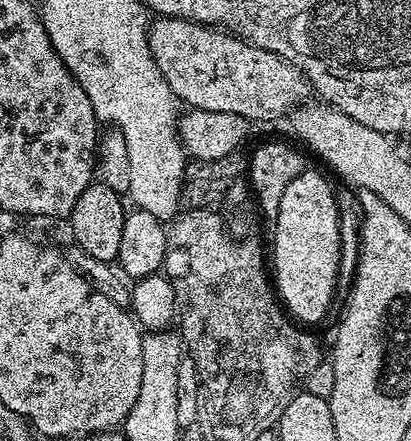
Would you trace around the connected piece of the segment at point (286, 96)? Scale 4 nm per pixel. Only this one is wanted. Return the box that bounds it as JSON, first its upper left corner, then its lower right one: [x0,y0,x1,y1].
[147,17,313,121]

